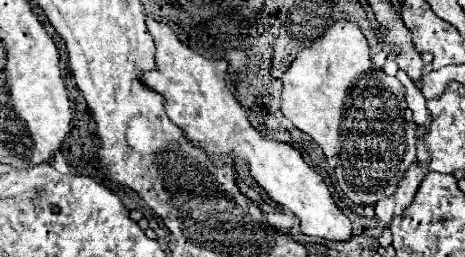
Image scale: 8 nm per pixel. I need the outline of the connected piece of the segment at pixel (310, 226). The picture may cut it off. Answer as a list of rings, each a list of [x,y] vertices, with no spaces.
[[[146,17],[146,23],[158,49],[158,65],[154,71],[144,73],[142,81],[164,95],[168,109],[166,115],[184,129],[186,137],[194,145],[204,147],[204,151],[218,165],[234,163],[236,157],[246,159],[256,183],[268,193],[272,201],[292,211],[300,219],[300,231],[304,235],[326,241],[350,241],[354,237],[352,223],[336,207],[324,179],[306,165],[294,147],[262,137],[248,123],[246,111],[234,99],[224,81],[228,63],[224,59],[204,59],[202,55],[194,53],[184,43],[180,43],[176,33],[166,23],[158,23],[154,17]]]

